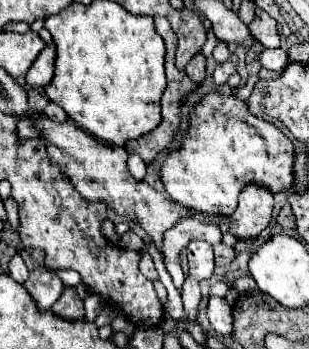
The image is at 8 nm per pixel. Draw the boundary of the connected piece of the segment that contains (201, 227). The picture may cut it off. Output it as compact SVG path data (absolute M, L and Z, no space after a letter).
M194 218L180 219L170 231L164 233L164 243L162 243L162 257L166 271L170 273L174 285L180 289L184 283L184 273L180 267L180 251L194 239L204 239L208 243L220 243L222 241L222 231L214 223L200 222Z

